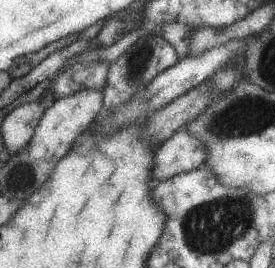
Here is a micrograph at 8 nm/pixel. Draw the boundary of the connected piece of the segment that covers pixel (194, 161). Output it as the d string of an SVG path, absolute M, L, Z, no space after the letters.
M177 131L155 151L151 177L163 181L177 173L187 173L202 165L205 157L207 149L199 137L189 137L185 131Z

